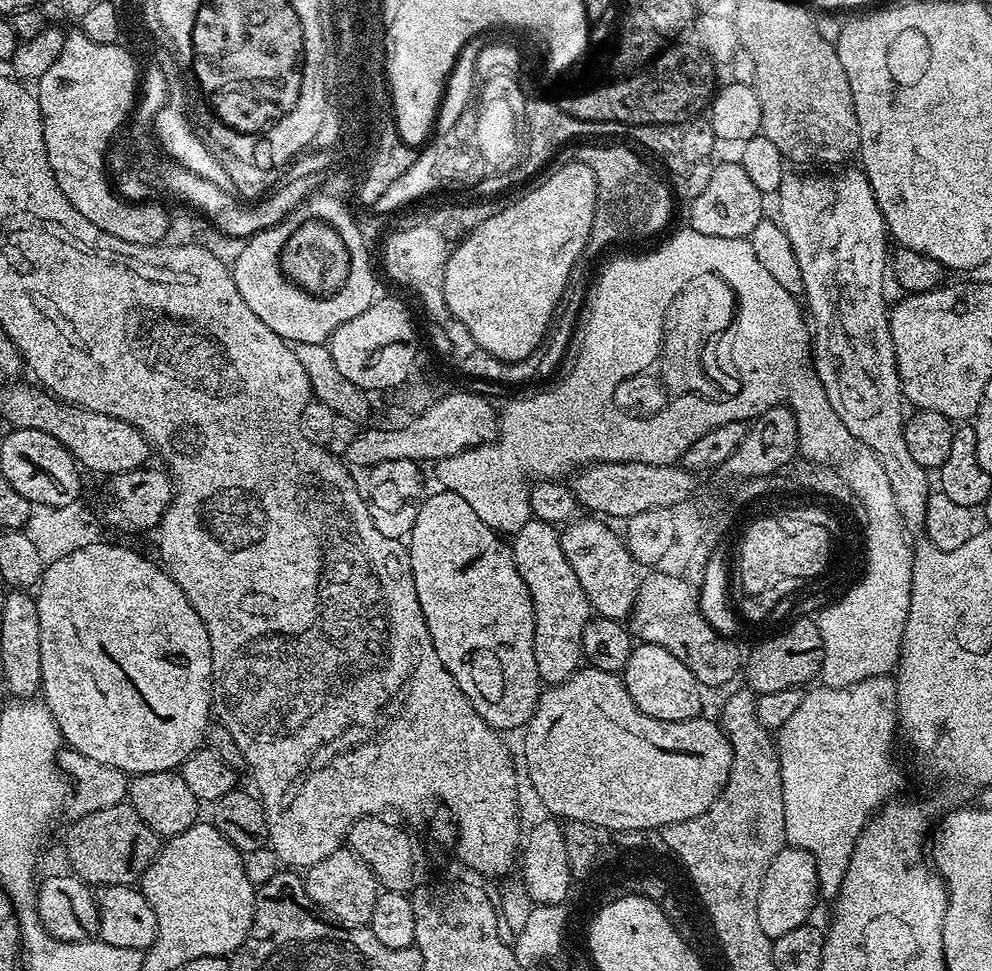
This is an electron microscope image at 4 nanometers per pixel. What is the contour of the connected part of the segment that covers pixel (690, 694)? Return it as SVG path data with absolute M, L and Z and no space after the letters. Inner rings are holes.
M637 643L626 662L622 679L630 698L634 698L634 706L638 706L642 714L650 714L650 718L678 722L694 720L701 715L702 685L682 662L678 662L678 658L674 658L674 654L670 654L670 650L662 650L662 646Z

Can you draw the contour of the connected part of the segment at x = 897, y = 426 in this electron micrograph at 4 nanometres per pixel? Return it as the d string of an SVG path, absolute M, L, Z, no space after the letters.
M855 171L840 172L837 176L785 175L784 180L780 183L778 193L778 199L780 199L778 223L783 228L786 238L790 238L790 246L794 250L794 258L798 262L798 270L802 270L802 282L804 283L802 296L806 301L806 312L810 317L811 331L814 333L814 363L822 386L826 390L826 398L830 398L830 406L834 406L834 414L838 414L838 418L842 418L846 430L850 430L852 437L860 441L864 447L870 448L876 456L876 462L882 466L882 470L886 470L886 478L890 478L890 490L894 490L894 502L900 506L905 525L909 529L916 528L916 530L920 530L924 527L926 497L929 495L930 487L928 488L928 480L924 477L927 476L926 469L918 466L918 462L914 462L914 457L910 455L910 449L906 446L906 438L904 437L904 422L906 419L904 408L906 409L906 401L904 392L900 388L900 375L898 374L894 344L890 334L890 326L888 325L890 304L889 301L884 301L884 272L886 276L886 269L890 264L890 237L888 227L885 226L882 218L882 210L874 198L874 190L870 186L870 182L864 176L863 171Z

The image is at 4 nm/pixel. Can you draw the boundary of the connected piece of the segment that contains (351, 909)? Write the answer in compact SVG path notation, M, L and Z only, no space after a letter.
M347 846L334 850L334 854L307 869L304 888L308 891L308 900L321 913L329 912L324 914L344 926L367 925L370 914L374 914L374 902L382 891L370 866L366 866L366 862L362 862L362 858L358 858L358 854L354 854Z

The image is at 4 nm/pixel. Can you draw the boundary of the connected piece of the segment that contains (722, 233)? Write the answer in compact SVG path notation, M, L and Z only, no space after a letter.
M738 162L720 164L708 176L704 189L692 200L688 208L687 227L698 230L698 234L710 234L710 238L748 238L754 226L765 219L765 197L750 182L746 170Z

